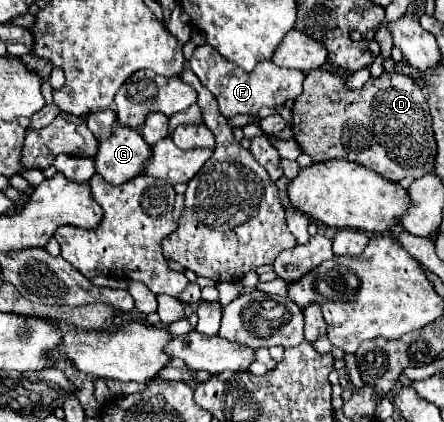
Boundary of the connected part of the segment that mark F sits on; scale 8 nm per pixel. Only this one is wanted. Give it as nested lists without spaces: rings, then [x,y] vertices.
[[[210,44],[196,46],[188,64],[190,64],[192,72],[200,78],[200,82],[214,94],[220,114],[226,118],[230,118],[234,114],[252,114],[254,116],[254,114],[258,114],[258,110],[262,106],[272,108],[276,104],[284,104],[286,100],[294,100],[302,92],[304,74],[300,70],[286,70],[286,68],[274,66],[270,60],[264,60],[264,62],[258,62],[252,72],[246,72],[246,70],[238,68],[236,64],[230,64],[218,52],[214,52],[214,48],[210,48]]]

